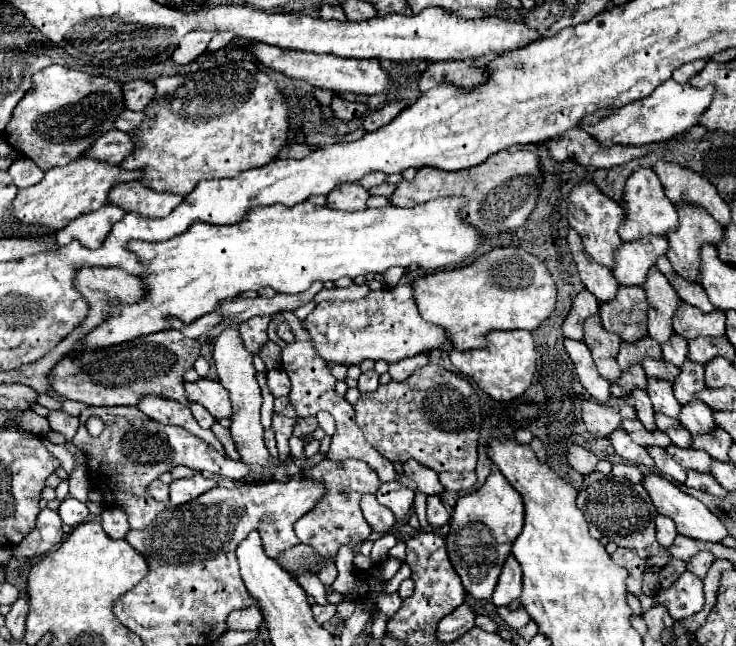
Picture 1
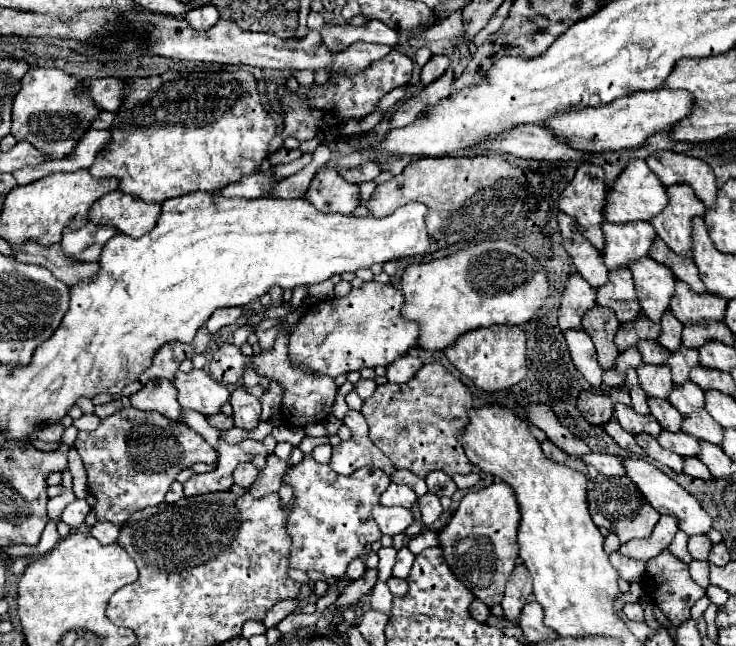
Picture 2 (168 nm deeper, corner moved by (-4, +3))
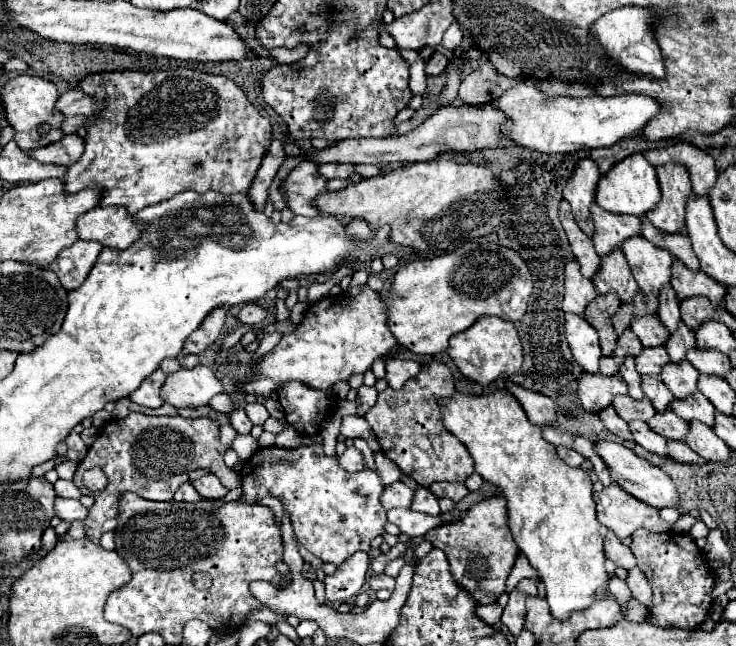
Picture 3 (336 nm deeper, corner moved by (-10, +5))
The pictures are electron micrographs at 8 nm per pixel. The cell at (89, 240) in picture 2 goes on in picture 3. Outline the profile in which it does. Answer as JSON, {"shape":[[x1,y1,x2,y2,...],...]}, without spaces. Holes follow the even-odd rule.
{"shape":[[77,239,71,247,65,247,57,259,53,261,51,271,57,273,61,285,65,289,77,289,93,269,103,245,99,241,85,241]]}

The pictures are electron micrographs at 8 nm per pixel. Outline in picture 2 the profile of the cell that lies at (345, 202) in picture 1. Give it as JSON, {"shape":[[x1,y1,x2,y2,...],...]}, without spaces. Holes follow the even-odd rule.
{"shape":[[323,165,315,173,303,199,307,199,315,209,319,209,323,213,349,215,359,205,357,195,359,195,357,185,341,179,341,175,337,171,333,171,333,167]]}

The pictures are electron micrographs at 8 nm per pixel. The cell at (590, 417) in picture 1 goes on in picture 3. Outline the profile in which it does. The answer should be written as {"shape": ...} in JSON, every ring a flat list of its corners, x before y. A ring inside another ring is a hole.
{"shape":[[583,373,577,393,585,411,599,413,601,409,611,405,615,395,627,395,627,383,619,375,603,377,601,373,597,375]]}

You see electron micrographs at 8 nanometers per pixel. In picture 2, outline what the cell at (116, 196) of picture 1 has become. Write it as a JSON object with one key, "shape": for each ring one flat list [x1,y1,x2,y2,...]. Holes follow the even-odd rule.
{"shape":[[113,191,93,203,89,209,89,221,97,225,111,225,119,233,137,239,155,227,159,213,161,205,147,205,129,195,123,195,121,191]]}

